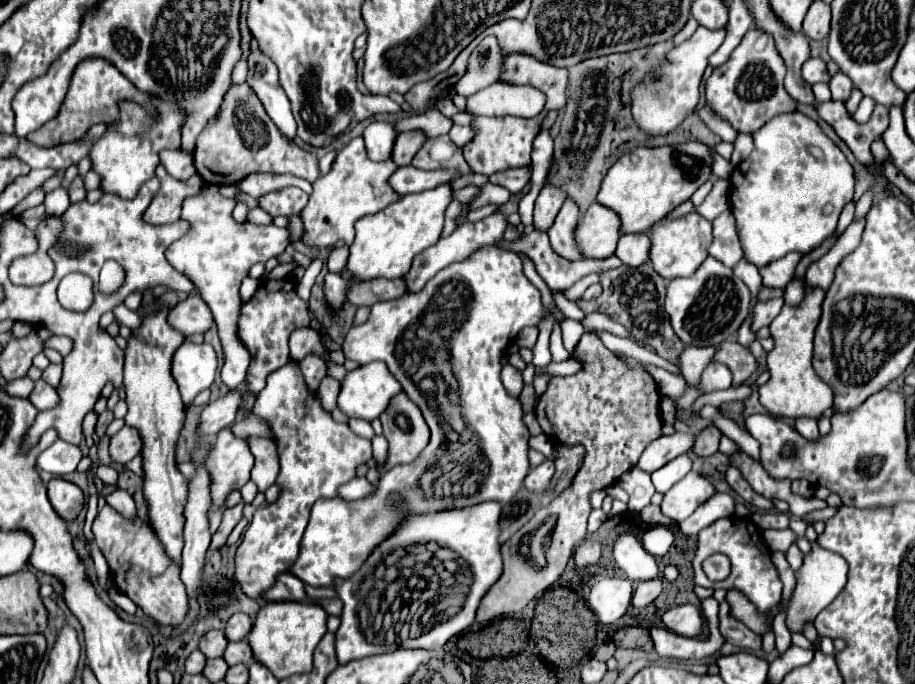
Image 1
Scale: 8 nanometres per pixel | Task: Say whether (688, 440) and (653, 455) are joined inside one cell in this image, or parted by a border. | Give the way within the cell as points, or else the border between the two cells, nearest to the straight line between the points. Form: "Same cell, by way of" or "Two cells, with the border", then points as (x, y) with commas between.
Same cell, by way of (662, 449)

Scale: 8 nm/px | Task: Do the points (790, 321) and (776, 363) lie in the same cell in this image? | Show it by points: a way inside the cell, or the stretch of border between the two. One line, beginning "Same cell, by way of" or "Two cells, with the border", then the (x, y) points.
Same cell, by way of (788, 343)

